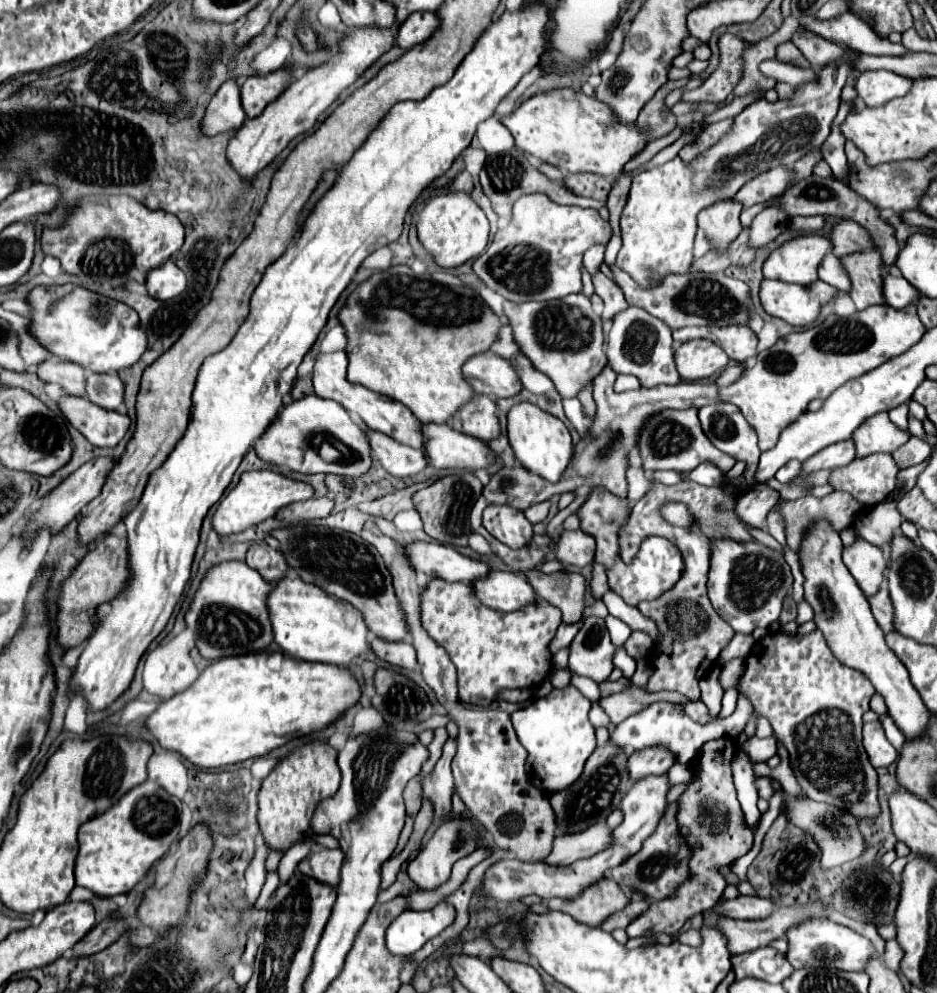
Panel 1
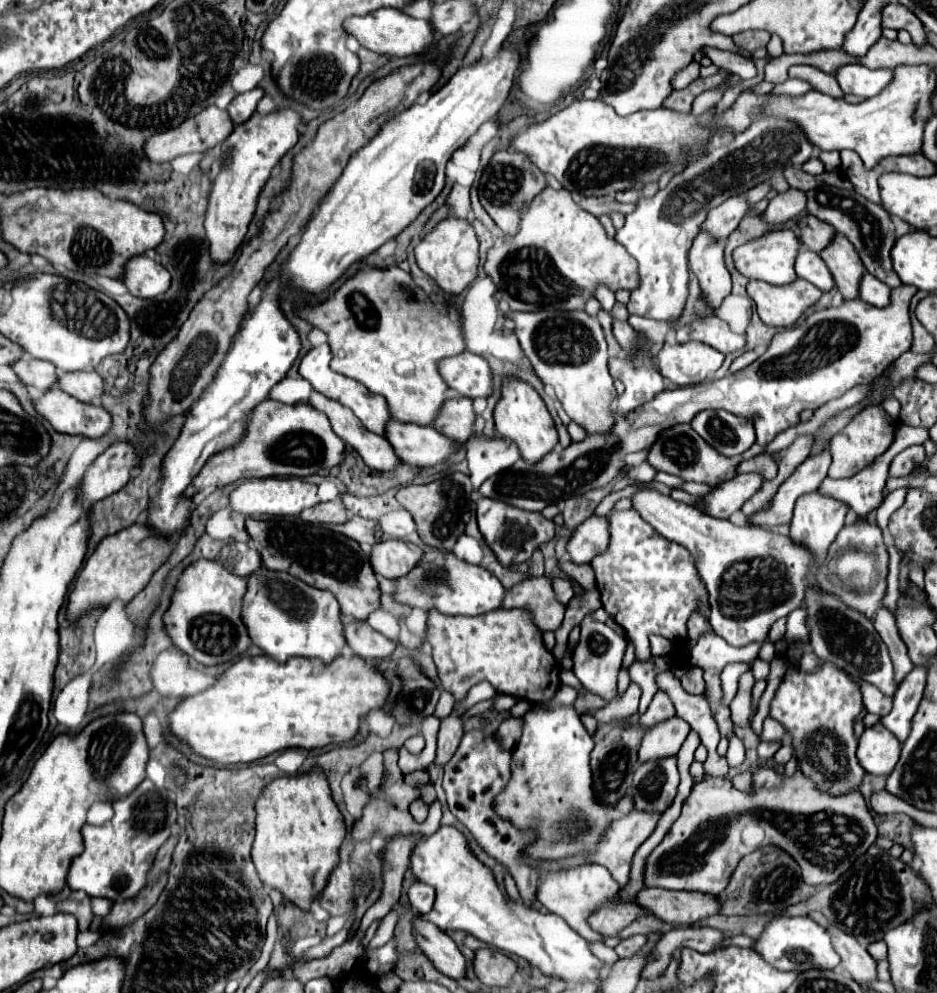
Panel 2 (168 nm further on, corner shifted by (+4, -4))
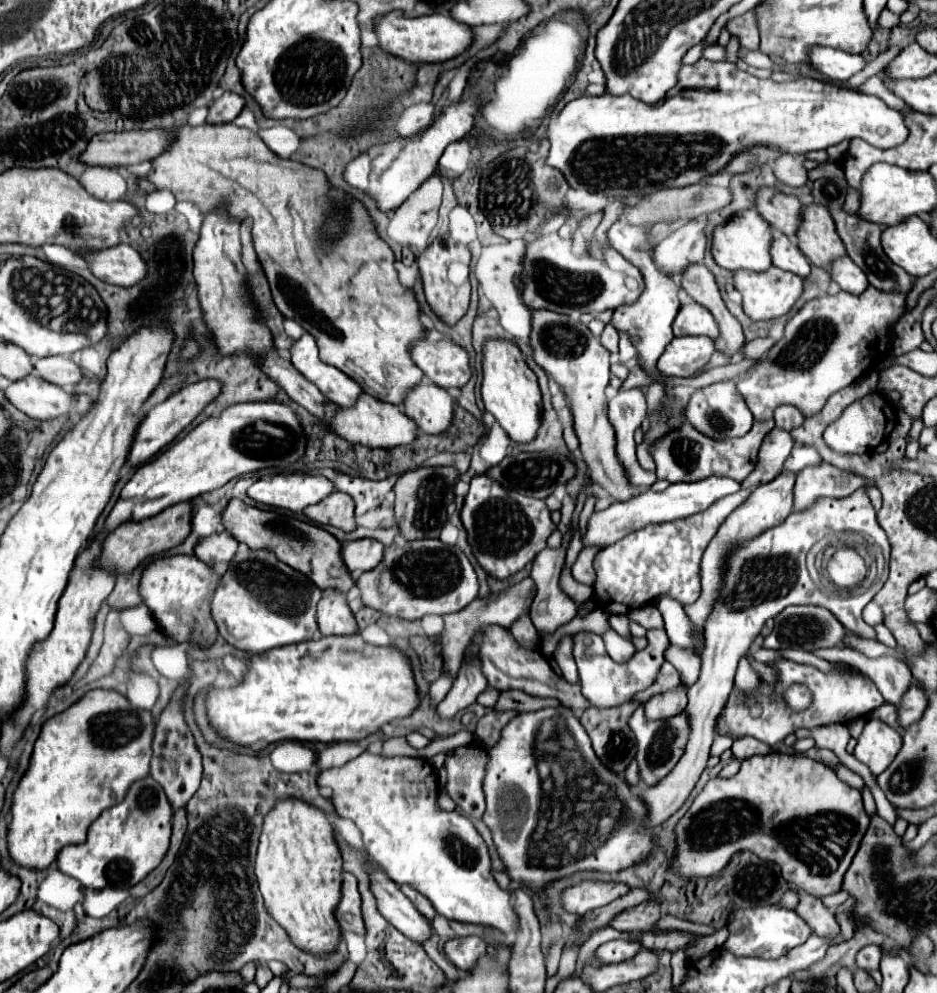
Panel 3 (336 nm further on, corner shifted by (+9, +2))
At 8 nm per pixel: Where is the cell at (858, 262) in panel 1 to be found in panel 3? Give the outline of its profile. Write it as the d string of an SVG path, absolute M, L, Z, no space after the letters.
M806 205L806 209L802 209L802 225L798 225L798 233L794 237L800 251L816 267L828 269L836 257L846 255L826 205Z

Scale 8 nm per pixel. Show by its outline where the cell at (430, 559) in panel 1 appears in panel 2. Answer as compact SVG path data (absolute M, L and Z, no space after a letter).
M381 541L371 551L373 571L387 579L399 579L413 571L423 559L423 551L405 541Z

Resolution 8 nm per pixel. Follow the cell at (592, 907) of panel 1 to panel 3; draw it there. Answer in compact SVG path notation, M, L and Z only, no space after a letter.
M644 901L638 907L618 913L610 921L610 927L618 931L650 931L658 923L660 915L662 915L662 905L658 901Z

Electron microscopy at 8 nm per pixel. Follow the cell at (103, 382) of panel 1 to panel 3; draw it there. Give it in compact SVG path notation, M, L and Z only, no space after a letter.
M60 355L42 357L42 359L36 359L32 365L44 381L54 383L64 389L72 389L82 379L80 367L68 357L60 357Z

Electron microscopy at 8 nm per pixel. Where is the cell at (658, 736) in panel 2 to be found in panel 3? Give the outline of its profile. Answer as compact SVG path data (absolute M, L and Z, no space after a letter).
M686 685L654 695L644 703L648 719L668 719L686 709Z

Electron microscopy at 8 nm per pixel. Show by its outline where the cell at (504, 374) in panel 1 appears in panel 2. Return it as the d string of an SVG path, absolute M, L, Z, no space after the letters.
M463 351L439 363L439 373L447 385L463 397L489 397L493 393L493 379L487 361L479 355Z

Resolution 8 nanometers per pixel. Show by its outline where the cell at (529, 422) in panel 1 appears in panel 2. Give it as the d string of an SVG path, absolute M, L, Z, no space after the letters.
M517 379L503 381L501 399L495 407L495 429L501 433L501 437L511 439L519 447L521 457L527 463L539 463L539 459L549 455L555 449L555 445L559 443L555 423L543 403L543 399L531 385L517 381Z

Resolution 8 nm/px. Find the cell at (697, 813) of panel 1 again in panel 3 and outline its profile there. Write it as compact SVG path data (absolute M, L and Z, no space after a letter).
M608 941L596 949L596 955L602 965L628 961L640 951L640 943L628 943L628 941Z

